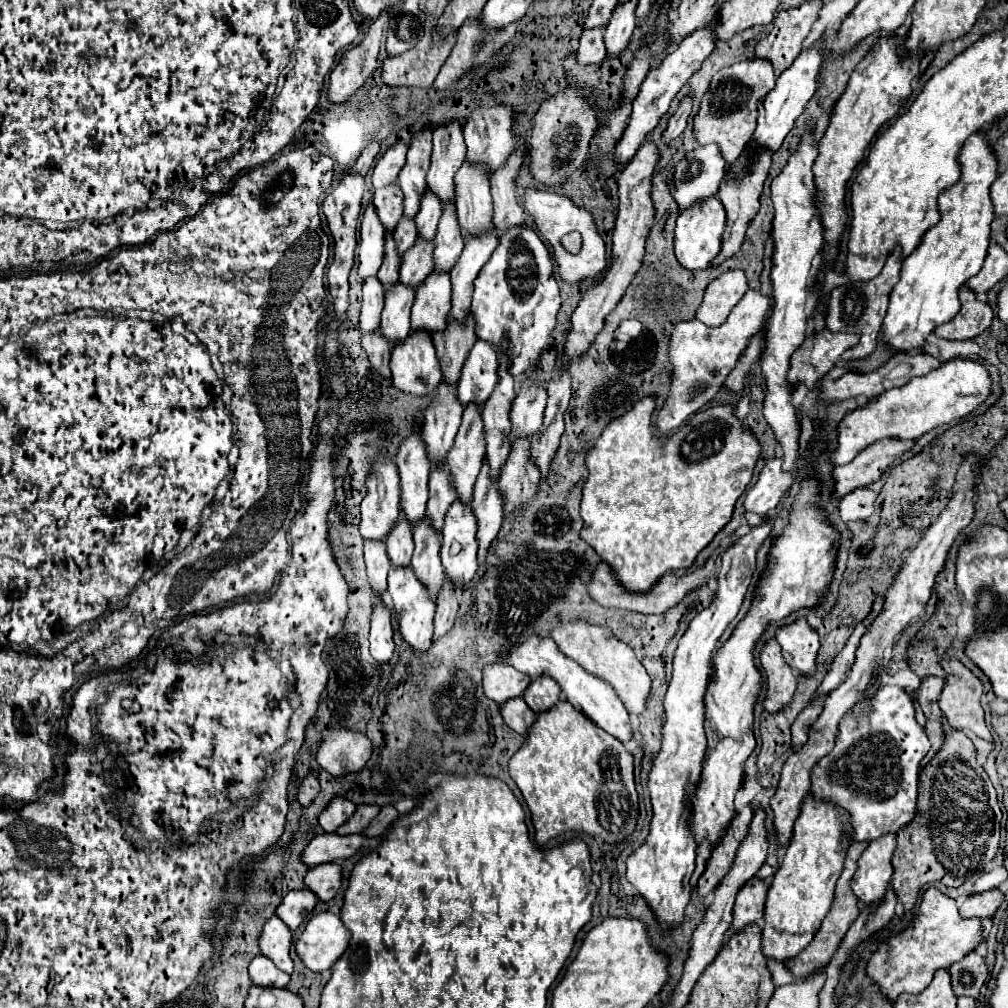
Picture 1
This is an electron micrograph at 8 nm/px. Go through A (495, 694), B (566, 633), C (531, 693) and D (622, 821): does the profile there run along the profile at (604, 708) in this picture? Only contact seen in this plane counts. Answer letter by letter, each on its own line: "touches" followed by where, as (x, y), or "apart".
A: touches (517, 669)
B: touches (593, 674)
C: touches (553, 680)
D: touches (592, 721)

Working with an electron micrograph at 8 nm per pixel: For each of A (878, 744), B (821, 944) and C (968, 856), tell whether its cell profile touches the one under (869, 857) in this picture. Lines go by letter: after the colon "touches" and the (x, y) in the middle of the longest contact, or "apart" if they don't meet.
A: touches (882, 835)
B: touches (856, 871)
C: touches (892, 858)

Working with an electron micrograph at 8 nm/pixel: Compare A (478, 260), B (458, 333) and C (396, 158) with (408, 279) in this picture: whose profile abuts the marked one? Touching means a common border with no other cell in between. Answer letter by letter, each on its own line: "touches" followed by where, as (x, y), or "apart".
A: apart
B: apart
C: apart

